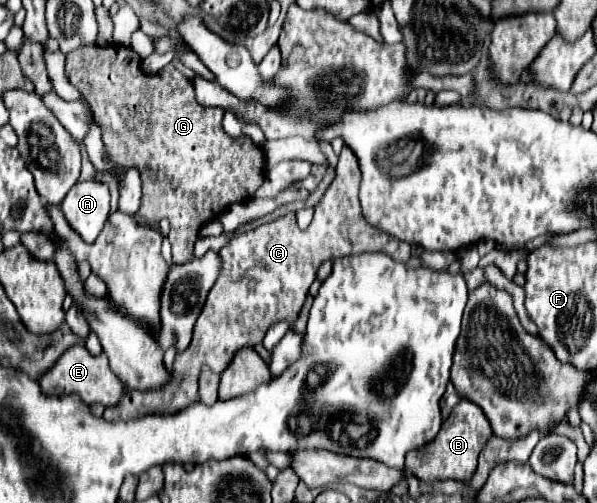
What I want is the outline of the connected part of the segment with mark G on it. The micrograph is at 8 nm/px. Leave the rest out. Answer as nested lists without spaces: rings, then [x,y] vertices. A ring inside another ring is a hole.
[[[83,45],[83,49],[75,49],[67,55],[65,73],[67,79],[79,89],[81,97],[89,101],[93,117],[101,125],[107,159],[113,161],[119,171],[135,167],[141,173],[143,199],[139,215],[147,221],[171,221],[169,241],[173,247],[173,263],[185,263],[193,259],[193,245],[203,223],[221,215],[229,205],[241,203],[243,199],[255,195],[257,187],[263,183],[263,151],[245,135],[237,139],[227,135],[223,129],[225,111],[219,107],[199,105],[195,101],[191,79],[179,73],[172,64],[158,73],[145,75],[141,63],[142,59],[131,47]]]

